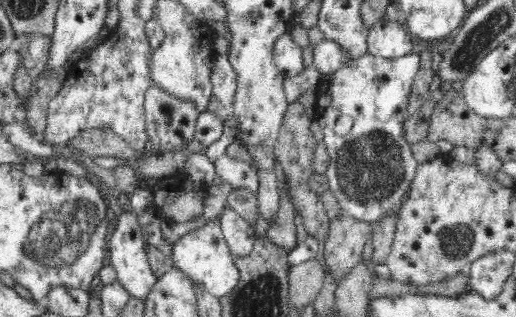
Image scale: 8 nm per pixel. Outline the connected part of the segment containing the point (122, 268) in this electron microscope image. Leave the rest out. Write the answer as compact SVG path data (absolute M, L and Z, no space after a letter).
M126 208L111 239L109 263L113 265L117 273L117 282L123 290L127 291L129 296L141 300L145 300L147 295L150 295L159 279L150 265L151 260L146 250L146 243L146 234L140 229L135 216L131 215Z

